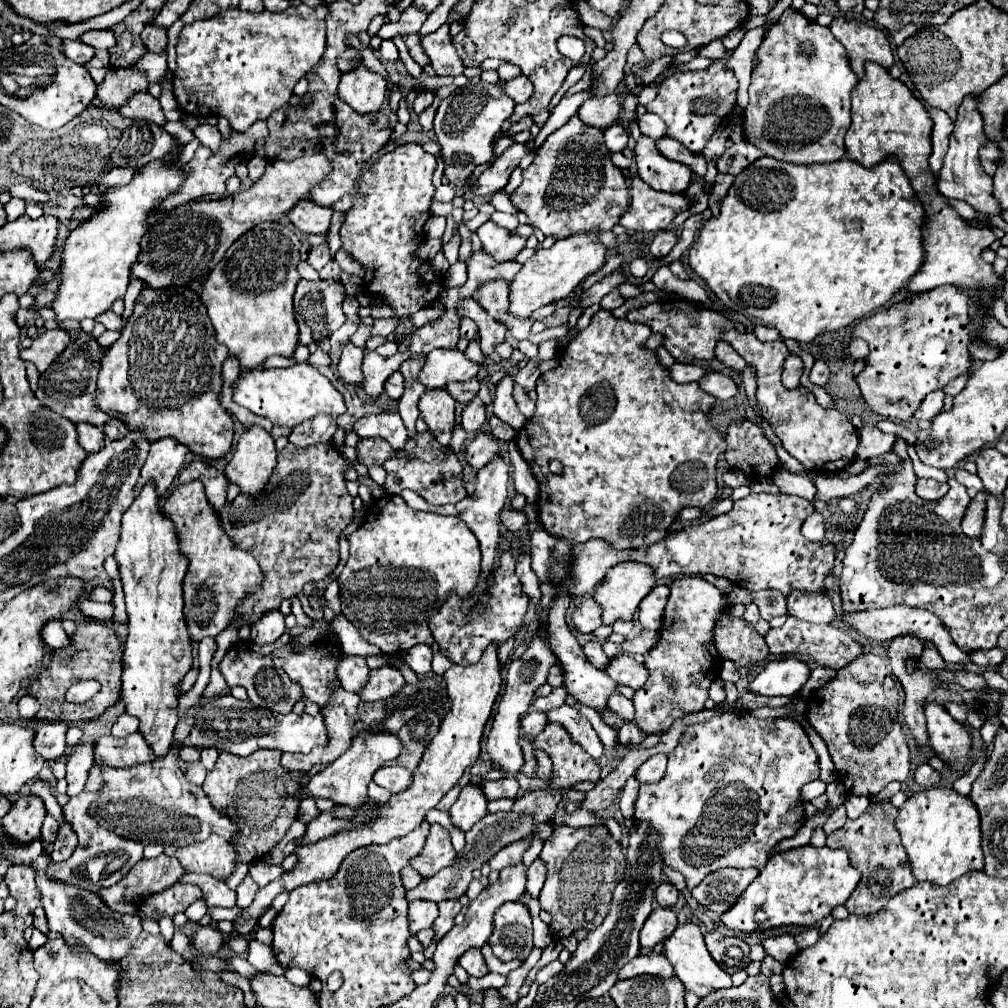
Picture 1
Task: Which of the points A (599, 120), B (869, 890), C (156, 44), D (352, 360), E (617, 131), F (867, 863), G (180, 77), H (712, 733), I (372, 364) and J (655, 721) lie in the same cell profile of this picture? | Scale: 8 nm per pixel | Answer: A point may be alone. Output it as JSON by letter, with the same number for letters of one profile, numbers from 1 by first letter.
{"A":1,"B":2,"C":3,"D":4,"E":5,"F":2,"G":6,"H":7,"I":8,"J":9}

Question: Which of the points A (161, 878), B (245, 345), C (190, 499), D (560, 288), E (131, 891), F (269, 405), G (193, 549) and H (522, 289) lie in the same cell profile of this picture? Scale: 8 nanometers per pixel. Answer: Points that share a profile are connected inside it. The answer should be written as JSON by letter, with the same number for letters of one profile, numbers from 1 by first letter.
{"A":1,"B":2,"C":3,"D":4,"E":1,"F":5,"G":3,"H":4}

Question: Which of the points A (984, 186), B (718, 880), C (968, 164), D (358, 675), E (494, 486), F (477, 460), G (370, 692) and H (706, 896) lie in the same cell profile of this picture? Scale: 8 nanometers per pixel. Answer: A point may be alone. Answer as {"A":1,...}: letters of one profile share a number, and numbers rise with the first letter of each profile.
{"A":1,"B":2,"C":1,"D":3,"E":4,"F":5,"G":6,"H":2}

